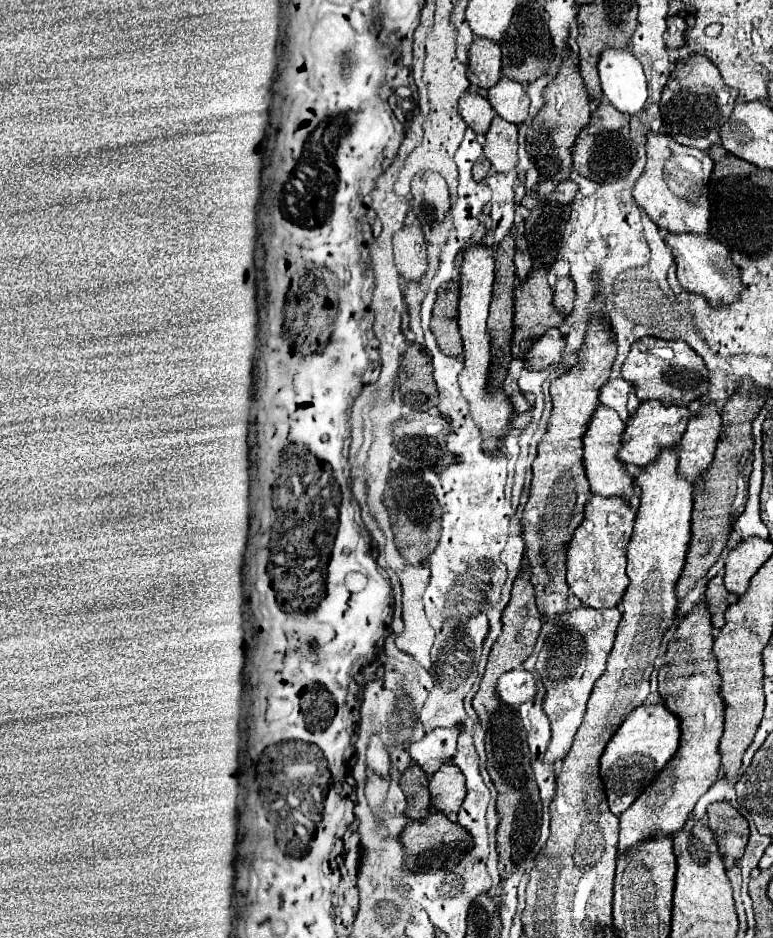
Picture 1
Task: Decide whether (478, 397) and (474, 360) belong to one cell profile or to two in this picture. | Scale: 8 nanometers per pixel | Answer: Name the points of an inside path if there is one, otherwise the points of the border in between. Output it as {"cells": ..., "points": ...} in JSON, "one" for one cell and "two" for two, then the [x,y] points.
{"cells":"one","points":[[476,379]]}

